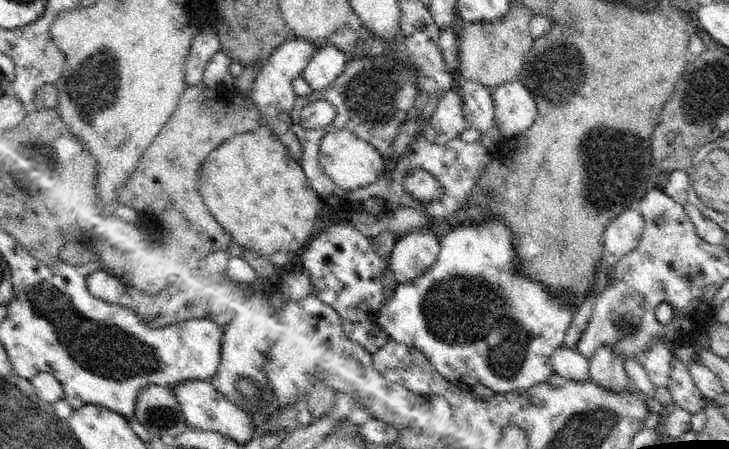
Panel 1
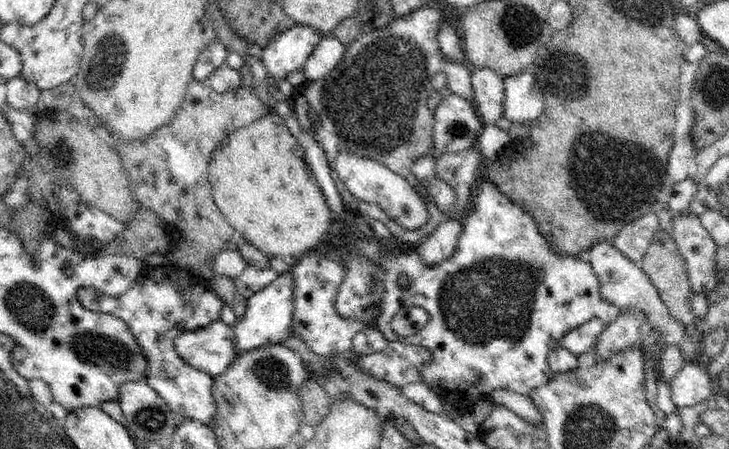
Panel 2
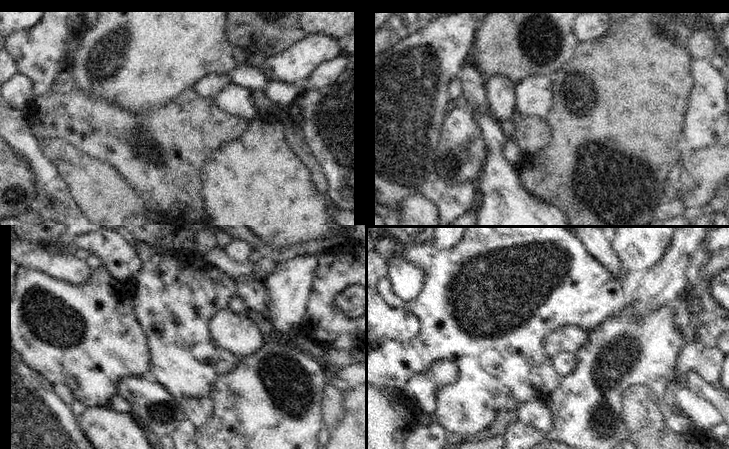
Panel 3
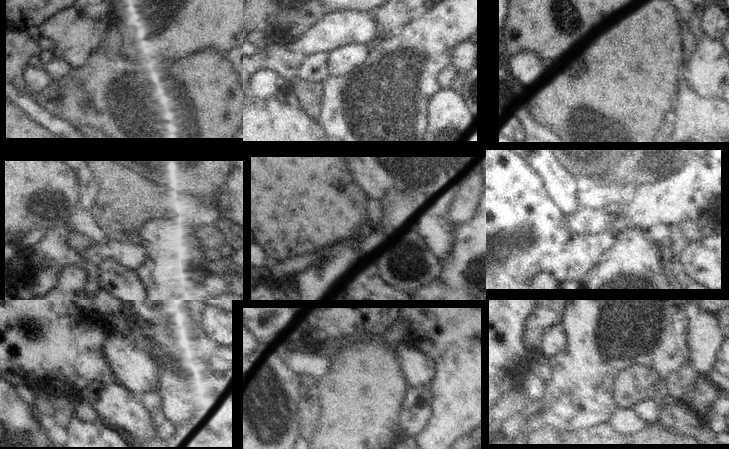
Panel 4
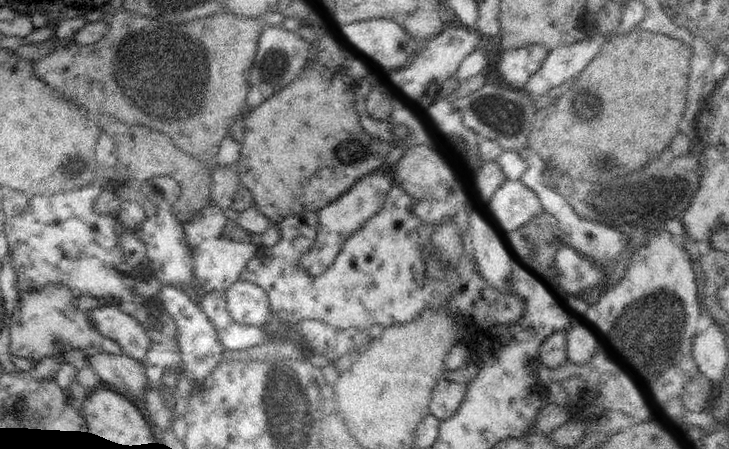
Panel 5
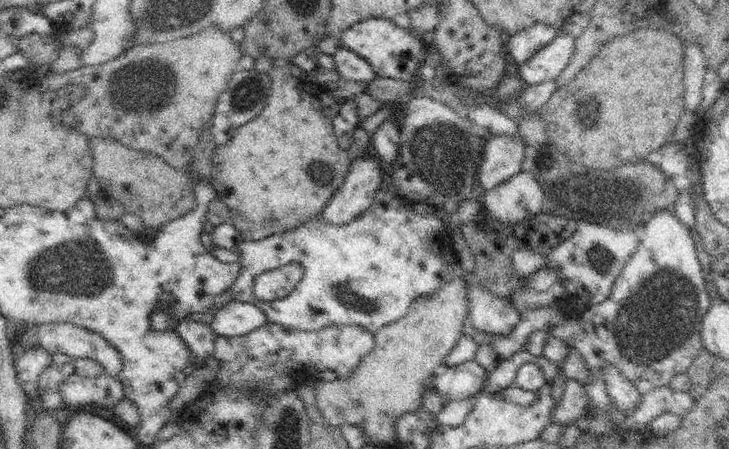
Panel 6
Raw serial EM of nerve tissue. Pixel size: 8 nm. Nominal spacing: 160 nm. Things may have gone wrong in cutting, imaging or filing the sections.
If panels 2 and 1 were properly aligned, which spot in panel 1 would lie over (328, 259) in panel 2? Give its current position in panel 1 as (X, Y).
(316, 252)

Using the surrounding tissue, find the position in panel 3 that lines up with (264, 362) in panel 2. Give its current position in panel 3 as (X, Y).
(275, 357)

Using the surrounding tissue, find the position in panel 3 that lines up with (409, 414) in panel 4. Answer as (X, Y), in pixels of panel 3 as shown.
(427, 423)

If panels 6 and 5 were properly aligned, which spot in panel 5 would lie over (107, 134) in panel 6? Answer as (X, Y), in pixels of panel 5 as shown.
(127, 110)

